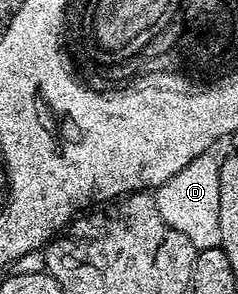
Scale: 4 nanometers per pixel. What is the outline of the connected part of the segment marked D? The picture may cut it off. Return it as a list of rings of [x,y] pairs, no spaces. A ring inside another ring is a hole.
[[[207,152],[196,156],[172,180],[153,191],[156,208],[160,208],[160,216],[176,232],[184,232],[188,240],[192,240],[194,249],[199,251],[204,248],[221,246],[220,240],[220,172],[218,171],[219,159],[213,158],[213,153]]]

